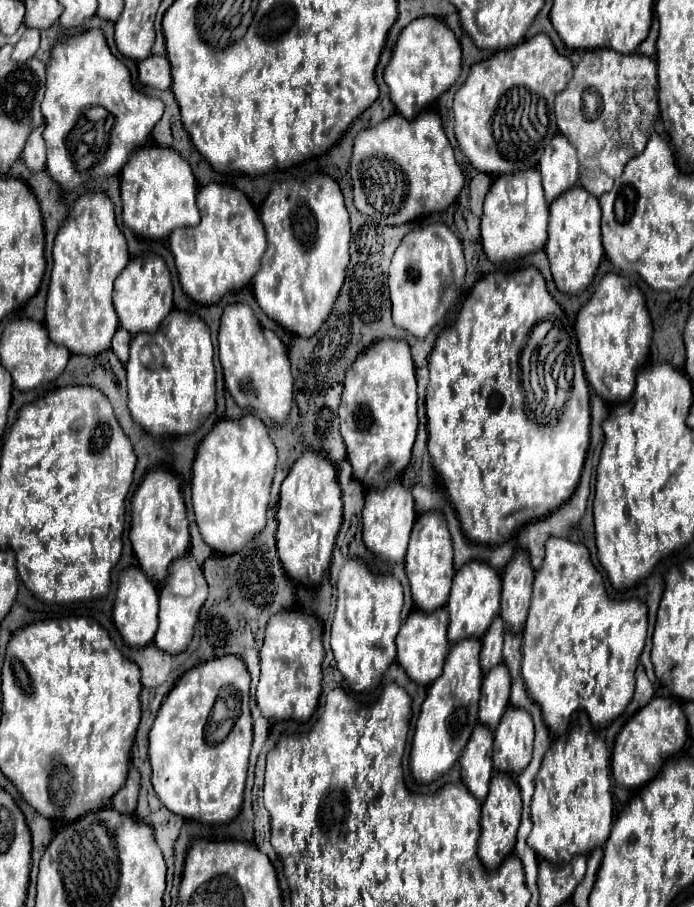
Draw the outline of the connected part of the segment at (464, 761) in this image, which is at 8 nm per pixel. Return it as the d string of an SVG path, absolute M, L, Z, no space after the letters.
M477 724L467 748L463 750L459 764L461 764L461 778L473 796L483 802L489 792L489 780L493 776L491 764L491 728L485 724Z

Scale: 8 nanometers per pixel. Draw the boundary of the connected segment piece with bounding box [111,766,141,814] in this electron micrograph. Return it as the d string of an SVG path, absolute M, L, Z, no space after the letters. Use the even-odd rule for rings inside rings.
M135 766L129 768L129 774L127 774L127 780L125 780L125 786L113 796L113 808L117 812L123 812L123 814L133 814L135 812L135 806L137 806L137 796L139 796L139 770Z

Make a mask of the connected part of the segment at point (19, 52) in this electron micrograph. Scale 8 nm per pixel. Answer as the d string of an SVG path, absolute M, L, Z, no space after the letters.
M27 28L21 36L21 40L15 44L13 60L15 62L25 62L25 60L33 58L37 48L39 48L39 30L37 28Z

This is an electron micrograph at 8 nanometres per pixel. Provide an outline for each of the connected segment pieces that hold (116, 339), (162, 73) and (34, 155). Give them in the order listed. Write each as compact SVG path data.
M119 328L113 336L111 350L117 354L117 358L121 362L127 362L127 358L129 358L129 342L131 342L131 334L125 328Z
M149 56L137 64L139 68L139 80L145 86L167 90L171 86L171 68L169 60L165 56Z
M43 124L29 134L23 148L23 160L29 166L29 170L45 168L45 144L43 144L41 132L43 132Z

